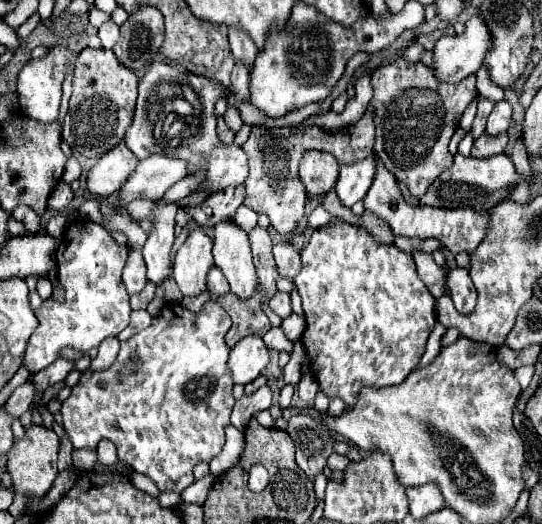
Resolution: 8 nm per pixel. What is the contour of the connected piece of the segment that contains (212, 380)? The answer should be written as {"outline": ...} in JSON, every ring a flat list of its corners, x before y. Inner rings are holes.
{"outline":[[208,301,208,303,202,307,200,313,192,313,192,311,188,311,186,307,182,307,180,303,166,303,164,309,162,309,162,313,160,313,158,317,152,319,152,325,150,325,150,327,146,327,144,331,140,331,140,333,134,335,132,339,120,343,118,357,116,357,116,361,114,361,108,369,104,369,104,371,100,371,100,373,84,371,82,377,80,377,80,381,72,387,70,397,62,403,64,429,66,429,66,433,68,433,68,439,72,441,72,447,74,447,74,449,96,449,98,443,100,443,102,439,108,439,108,441,112,441,112,443,116,445,118,459,120,459,124,465,128,465,132,471,142,473,142,475,146,475,148,479,152,479,152,481,156,483,156,487,158,487,162,493,168,493,168,491,182,493,186,487,190,487,190,485,194,483,194,475,192,475,194,465,200,463,200,461,206,461,206,463,208,463,210,459,214,459,214,455,218,455,218,451,222,451,222,447,224,447,224,429,226,429,226,425,230,425,232,407,234,407,234,403,236,403,236,399,234,399,234,395,232,395,234,381,232,381,230,371,228,371,228,367,226,367,230,349,228,349,228,345,224,343,224,335,228,333,228,329,230,329,230,317,226,315,226,311,224,311,218,303],[134,353,140,357,140,367,138,367,138,371,136,371,134,375,130,375,130,377,120,379,120,371,122,371,126,359,128,359,130,355,134,355]]}

